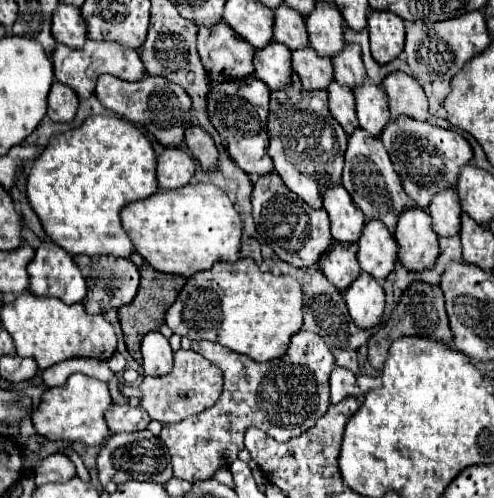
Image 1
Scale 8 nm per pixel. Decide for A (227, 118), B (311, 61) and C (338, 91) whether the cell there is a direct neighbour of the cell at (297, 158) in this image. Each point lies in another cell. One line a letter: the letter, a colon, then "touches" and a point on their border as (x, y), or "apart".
A: touches (268, 134)
B: touches (304, 86)
C: touches (334, 117)

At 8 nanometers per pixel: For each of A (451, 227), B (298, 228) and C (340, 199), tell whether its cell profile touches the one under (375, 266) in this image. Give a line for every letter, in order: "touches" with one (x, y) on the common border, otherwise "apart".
A: apart
B: apart
C: touches (362, 231)

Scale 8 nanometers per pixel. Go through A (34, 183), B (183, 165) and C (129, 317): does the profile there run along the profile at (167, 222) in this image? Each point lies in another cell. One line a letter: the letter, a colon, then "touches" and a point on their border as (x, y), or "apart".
A: touches (121, 221)
B: touches (176, 188)
C: touches (164, 272)

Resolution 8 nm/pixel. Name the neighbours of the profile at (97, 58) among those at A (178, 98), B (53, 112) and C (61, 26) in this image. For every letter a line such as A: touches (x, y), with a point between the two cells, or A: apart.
A: touches (116, 77)
B: touches (68, 87)
C: touches (72, 47)

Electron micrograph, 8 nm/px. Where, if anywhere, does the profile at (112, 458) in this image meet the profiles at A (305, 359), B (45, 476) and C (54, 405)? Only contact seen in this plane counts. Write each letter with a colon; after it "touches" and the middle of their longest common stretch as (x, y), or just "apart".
A: touches (168, 453)
B: apart
C: touches (105, 439)

